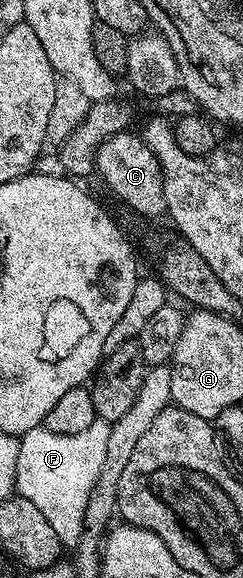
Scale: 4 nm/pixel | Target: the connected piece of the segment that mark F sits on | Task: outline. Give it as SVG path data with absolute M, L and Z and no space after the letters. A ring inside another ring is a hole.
M96 420L80 434L55 434L42 426L20 437L16 495L27 498L27 502L32 502L39 514L51 522L62 545L76 546L81 541L87 502L107 458L107 438L111 438L109 425L110 421Z

